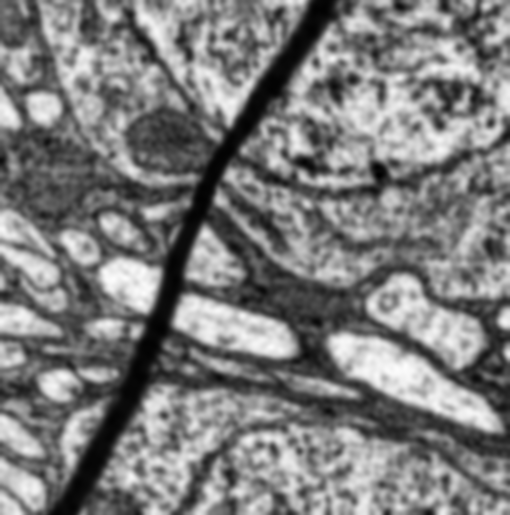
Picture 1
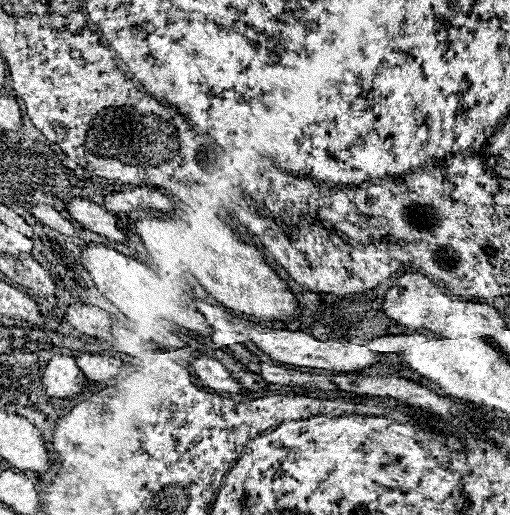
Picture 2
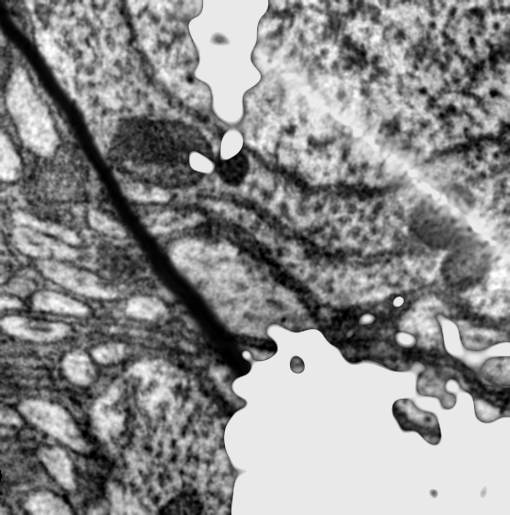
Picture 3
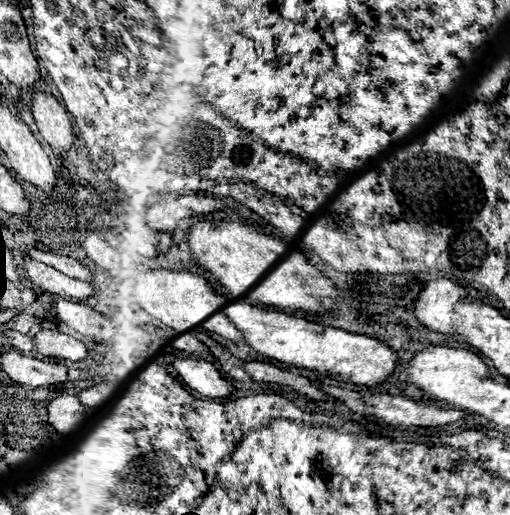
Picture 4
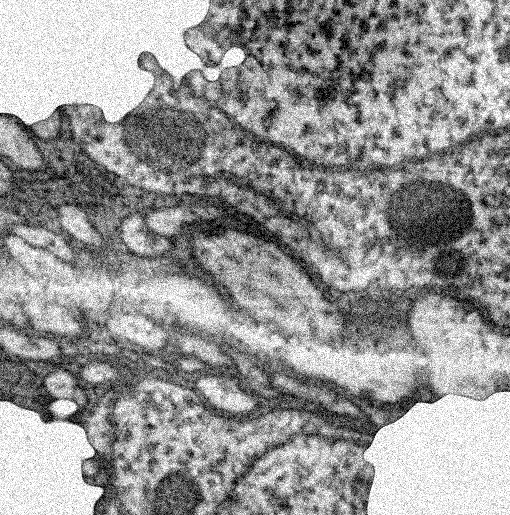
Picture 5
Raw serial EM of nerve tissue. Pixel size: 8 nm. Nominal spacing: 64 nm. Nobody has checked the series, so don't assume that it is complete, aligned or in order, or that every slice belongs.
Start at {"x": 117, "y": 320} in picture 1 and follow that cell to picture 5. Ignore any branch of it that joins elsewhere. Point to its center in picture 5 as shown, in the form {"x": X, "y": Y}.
{"x": 140, "y": 330}

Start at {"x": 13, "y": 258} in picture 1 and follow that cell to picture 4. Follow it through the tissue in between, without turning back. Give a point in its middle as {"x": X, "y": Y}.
{"x": 43, "y": 276}

